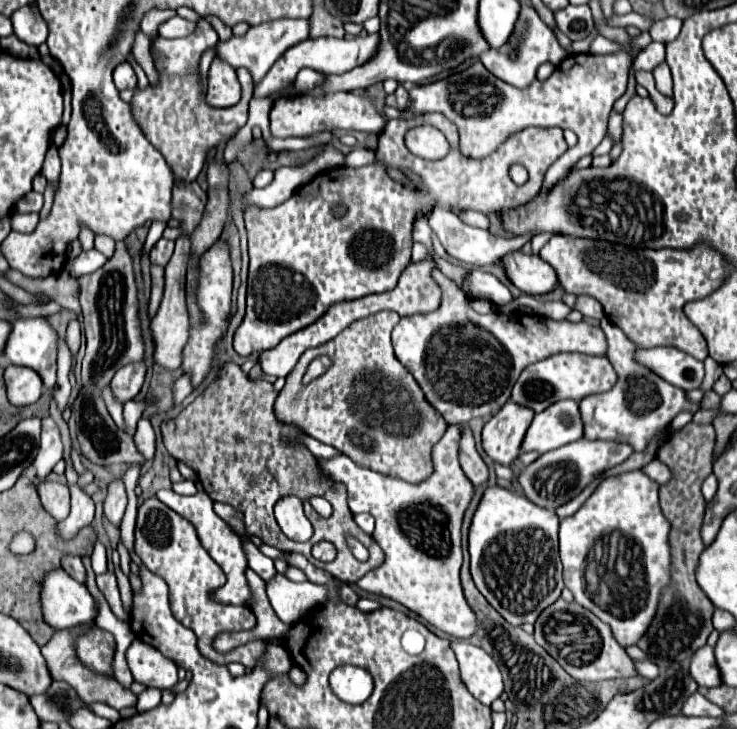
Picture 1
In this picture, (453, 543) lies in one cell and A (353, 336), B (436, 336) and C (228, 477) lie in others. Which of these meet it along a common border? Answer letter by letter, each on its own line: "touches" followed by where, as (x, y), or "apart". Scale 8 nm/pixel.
A: touches (395, 477)
B: touches (455, 423)
C: touches (336, 481)

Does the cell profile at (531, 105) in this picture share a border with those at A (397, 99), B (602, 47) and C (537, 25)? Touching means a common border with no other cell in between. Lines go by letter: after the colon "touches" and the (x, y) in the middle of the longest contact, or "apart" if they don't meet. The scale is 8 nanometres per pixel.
A: touches (410, 100)
B: touches (606, 53)
C: touches (508, 83)

